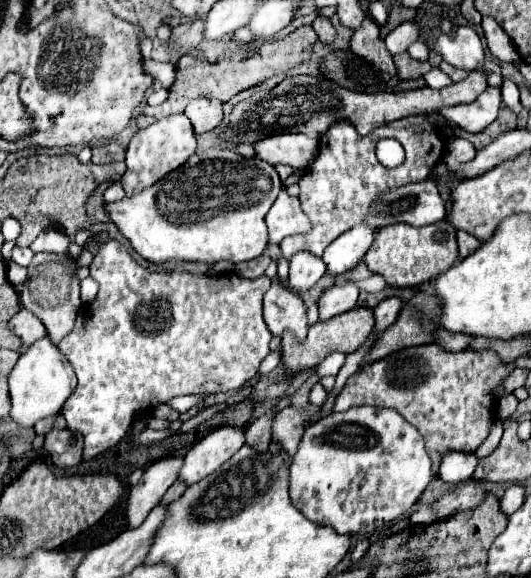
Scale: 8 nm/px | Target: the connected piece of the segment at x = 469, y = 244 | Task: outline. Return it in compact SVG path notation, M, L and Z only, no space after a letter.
M458 230L458 232L456 232L456 238L458 238L460 258L466 258L468 254L472 254L472 252L480 246L480 240L478 240L478 238L474 238L472 234L464 232L464 230Z

